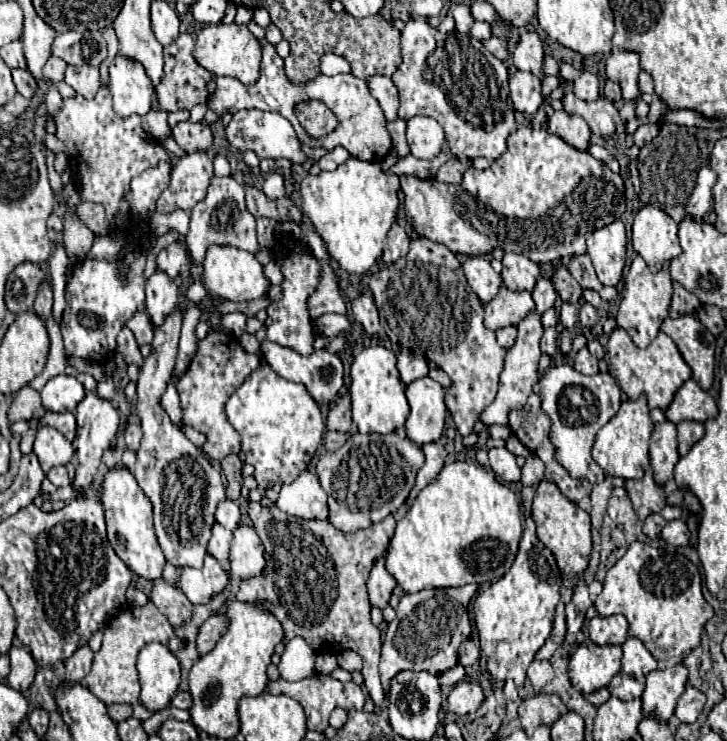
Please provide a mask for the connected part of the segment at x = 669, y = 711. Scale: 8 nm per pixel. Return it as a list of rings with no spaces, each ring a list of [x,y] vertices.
[[[676,663],[664,671],[650,671],[646,675],[646,691],[642,695],[644,717],[656,715],[660,721],[668,721],[674,715],[676,701],[682,695],[688,679],[688,669]]]

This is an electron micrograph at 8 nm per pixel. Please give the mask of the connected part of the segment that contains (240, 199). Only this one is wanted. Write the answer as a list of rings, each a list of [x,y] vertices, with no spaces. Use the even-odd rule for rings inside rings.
[[[214,177],[208,193],[202,203],[198,203],[192,209],[190,215],[190,229],[186,235],[178,239],[182,249],[186,249],[190,261],[202,263],[206,249],[210,245],[234,245],[238,249],[256,253],[258,251],[258,241],[256,241],[256,219],[254,215],[246,209],[246,199],[244,199],[244,187],[238,185],[232,177]]]

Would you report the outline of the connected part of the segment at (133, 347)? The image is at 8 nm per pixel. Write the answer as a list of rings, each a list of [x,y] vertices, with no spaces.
[[[124,327],[124,329],[118,333],[116,341],[118,341],[118,351],[126,357],[126,361],[128,361],[128,363],[134,363],[136,367],[142,367],[144,359],[142,359],[142,355],[140,355],[140,349],[138,349],[138,343],[136,343],[136,339],[134,339],[134,333],[132,333],[128,327]]]

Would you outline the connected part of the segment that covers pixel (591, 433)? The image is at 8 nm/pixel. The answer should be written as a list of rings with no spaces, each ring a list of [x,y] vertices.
[[[572,365],[550,367],[534,385],[534,393],[542,399],[542,409],[552,419],[550,439],[556,447],[556,459],[574,479],[588,479],[592,485],[604,481],[604,471],[592,459],[590,451],[600,427],[604,427],[620,409],[620,387],[608,373],[582,375]]]

